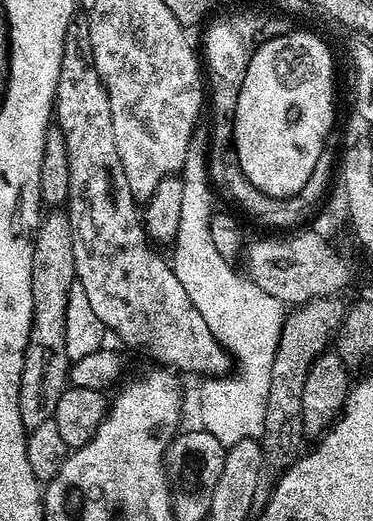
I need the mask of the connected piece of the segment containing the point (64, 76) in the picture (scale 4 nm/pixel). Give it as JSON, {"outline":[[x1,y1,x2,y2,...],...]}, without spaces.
{"outline":[[75,18,67,27,66,37,63,38,62,63,59,66,58,85,56,86,55,101,53,103,54,123,62,132,64,144,66,145,66,157,68,158,68,168,70,169,70,185,68,186,68,202,66,204,66,214,70,221,70,229,74,237,74,269,76,270,76,281,81,282,83,289,87,294,87,300,90,306,97,314,98,320,104,323,105,328,109,332,112,331,120,339,125,339,132,347,145,347,154,358,157,364,163,365,165,368,171,369,173,372,189,371,192,375,200,375,199,377,219,377,229,374,230,356,224,350,224,346,220,344,210,333,210,329,206,325,206,321,202,321,202,313,198,313,198,309,194,309,194,301,190,301,190,297,186,297,186,289,182,289,182,281,178,281,178,277,174,273,171,262,167,258,164,259,159,255,157,248,150,244,148,235,144,230,144,220,141,212,137,209,138,200,130,193,130,181,126,181,126,173,122,169,122,161,118,157,118,145,114,141,114,121,110,121,110,101,105,87,98,77,96,66,93,65,93,47,90,45,89,27,83,18]]}

